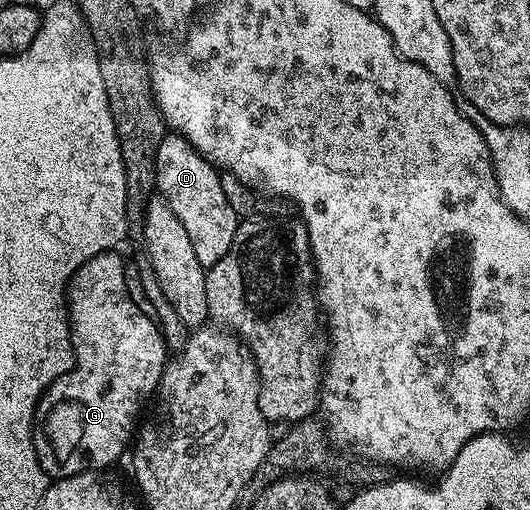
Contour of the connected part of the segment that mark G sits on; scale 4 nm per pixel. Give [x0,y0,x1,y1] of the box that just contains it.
[32,251,170,479]

